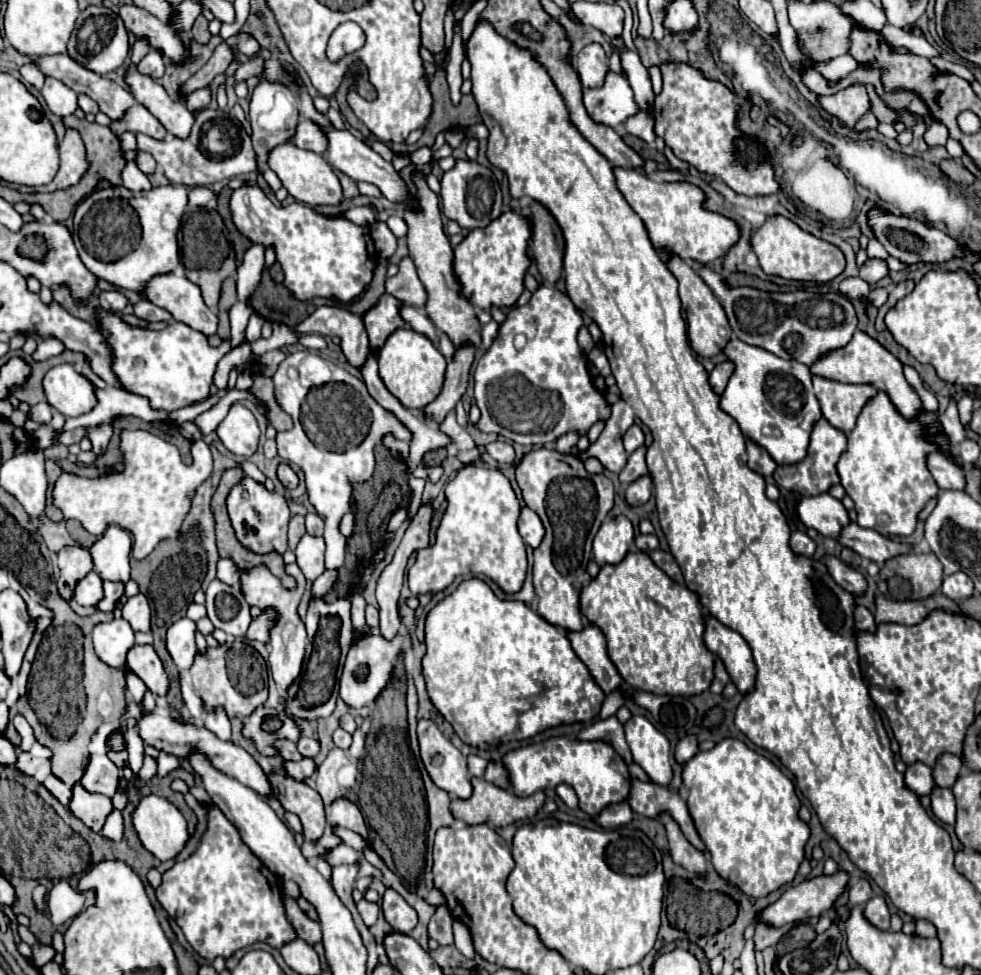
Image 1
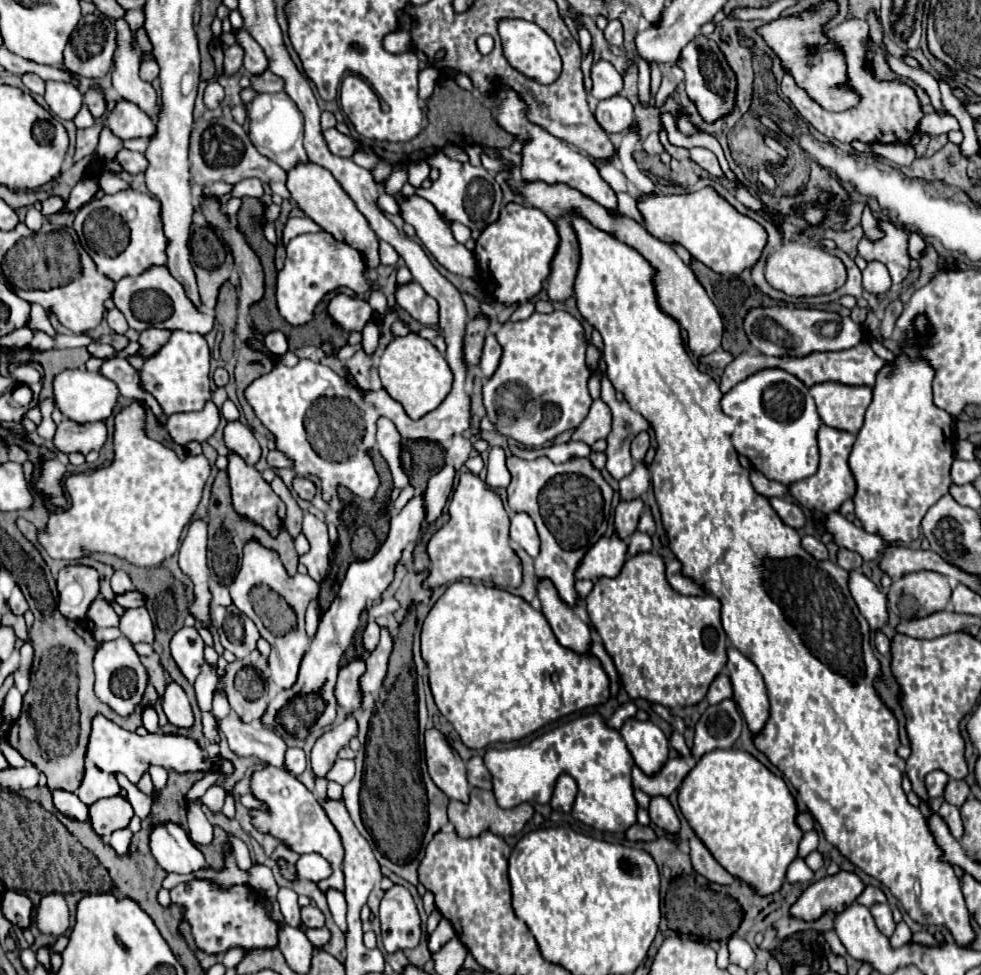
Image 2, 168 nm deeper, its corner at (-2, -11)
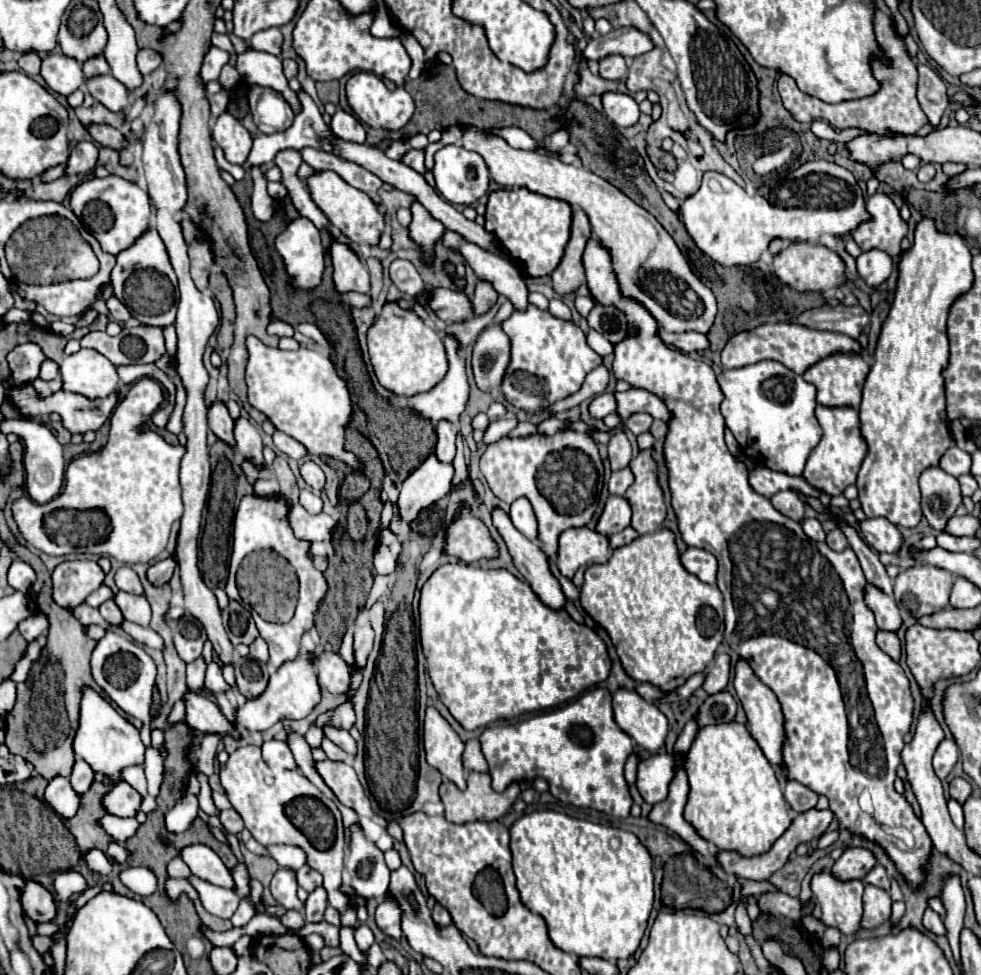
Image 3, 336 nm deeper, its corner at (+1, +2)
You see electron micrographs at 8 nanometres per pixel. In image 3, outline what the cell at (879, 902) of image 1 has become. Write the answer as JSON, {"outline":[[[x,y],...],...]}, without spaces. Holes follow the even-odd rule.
{"outline":[[[866,885],[862,901],[864,901],[864,917],[862,917],[864,929],[874,929],[890,919],[892,899],[888,891],[874,887],[874,885]]]}

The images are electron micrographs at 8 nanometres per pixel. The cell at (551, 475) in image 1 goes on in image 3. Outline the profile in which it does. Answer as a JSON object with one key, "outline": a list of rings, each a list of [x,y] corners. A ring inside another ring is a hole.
{"outline":[[[564,429],[562,433],[556,433],[552,437],[548,435],[530,435],[524,439],[500,439],[498,443],[492,443],[486,447],[482,459],[480,459],[480,471],[484,473],[490,489],[494,495],[506,503],[516,501],[518,497],[526,497],[536,513],[538,519],[538,539],[542,541],[542,551],[550,557],[556,559],[556,547],[558,547],[558,537],[562,531],[574,527],[584,527],[592,521],[596,513],[596,485],[598,485],[598,447],[596,443],[586,435],[586,433],[576,433],[572,429]]]}

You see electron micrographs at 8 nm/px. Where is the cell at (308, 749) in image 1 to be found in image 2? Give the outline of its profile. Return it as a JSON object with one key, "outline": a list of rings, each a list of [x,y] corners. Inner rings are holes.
{"outline":[[[289,748],[285,752],[285,762],[283,762],[283,768],[293,774],[293,776],[299,776],[303,770],[305,770],[305,752],[301,748]]]}

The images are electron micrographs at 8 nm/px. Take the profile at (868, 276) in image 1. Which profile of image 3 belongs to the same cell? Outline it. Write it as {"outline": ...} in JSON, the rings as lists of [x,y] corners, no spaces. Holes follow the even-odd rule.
{"outline":[[[870,249],[864,251],[858,259],[858,273],[860,277],[866,281],[866,285],[870,287],[878,287],[880,283],[884,283],[890,273],[892,273],[892,257],[880,249]]]}

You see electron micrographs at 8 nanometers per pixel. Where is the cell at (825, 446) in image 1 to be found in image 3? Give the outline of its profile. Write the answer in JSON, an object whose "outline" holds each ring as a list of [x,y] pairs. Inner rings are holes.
{"outline":[[[818,405],[816,407],[816,419],[818,419],[824,433],[822,433],[822,439],[820,439],[818,447],[810,453],[802,477],[808,481],[808,485],[818,489],[820,493],[836,497],[836,495],[842,495],[842,491],[848,485],[856,483],[860,463],[866,455],[866,443],[860,435],[858,411],[852,409],[852,407],[824,407],[824,405]]]}

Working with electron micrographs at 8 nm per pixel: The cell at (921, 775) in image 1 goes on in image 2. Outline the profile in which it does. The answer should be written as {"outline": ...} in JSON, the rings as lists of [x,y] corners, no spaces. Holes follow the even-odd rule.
{"outline":[[[933,770],[927,778],[925,778],[925,784],[927,784],[927,792],[931,798],[937,798],[943,794],[945,790],[945,784],[947,784],[949,776],[943,772],[943,770]]]}

